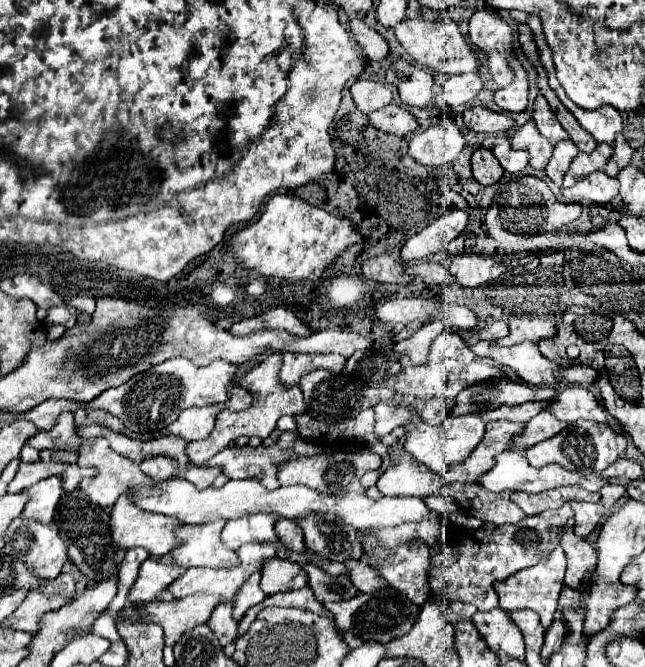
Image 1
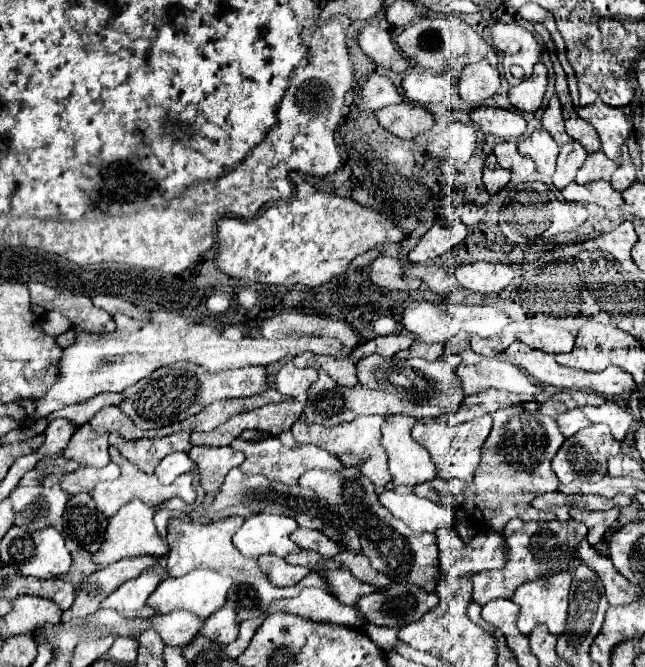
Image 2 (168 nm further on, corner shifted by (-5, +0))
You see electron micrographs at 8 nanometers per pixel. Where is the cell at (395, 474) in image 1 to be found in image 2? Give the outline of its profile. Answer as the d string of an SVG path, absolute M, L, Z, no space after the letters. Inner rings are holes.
M391 415L383 423L381 443L389 455L389 471L393 475L393 479L391 479L393 485L419 485L419 483L425 483L425 481L431 481L437 477L437 469L435 469L431 457L427 455L427 451L419 443L415 443L415 439L411 439L411 427L415 423L417 421L407 415Z

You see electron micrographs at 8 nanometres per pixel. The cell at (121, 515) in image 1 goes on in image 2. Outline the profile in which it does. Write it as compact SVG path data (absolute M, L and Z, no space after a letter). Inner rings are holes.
M133 499L129 503L125 503L117 515L113 515L109 519L109 525L105 529L105 543L103 547L93 555L93 561L97 563L103 563L103 565L109 565L109 563L115 563L119 559L125 559L125 557L135 557L135 555L153 555L153 557L165 557L169 553L169 545L167 541L159 535L155 523L153 523L153 515L155 511L145 505L143 501L139 499Z

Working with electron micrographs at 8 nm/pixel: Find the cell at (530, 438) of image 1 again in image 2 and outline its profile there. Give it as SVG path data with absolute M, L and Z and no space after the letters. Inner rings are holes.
M571 409L571 411L565 411L561 415L557 415L557 427L559 431L565 435L565 437L571 437L575 435L579 429L591 425L589 419L585 419L585 415L581 413L581 409Z

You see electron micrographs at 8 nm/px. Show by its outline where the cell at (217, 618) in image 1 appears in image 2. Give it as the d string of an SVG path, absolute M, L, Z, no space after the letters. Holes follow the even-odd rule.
M221 607L215 611L211 617L207 617L201 635L207 635L211 641L217 641L221 645L229 645L237 637L237 621L235 621L235 611L231 607Z

